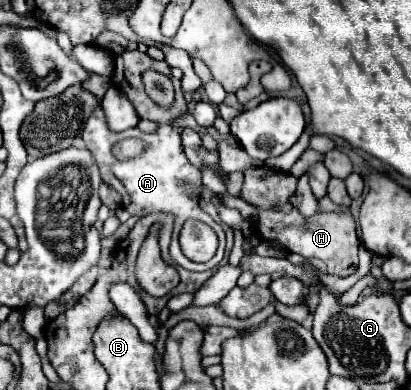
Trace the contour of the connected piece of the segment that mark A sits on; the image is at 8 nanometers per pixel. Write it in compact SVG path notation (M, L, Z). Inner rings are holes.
M98 107L98 109L94 109L94 113L90 115L90 119L86 121L82 139L84 139L84 145L86 145L86 147L92 151L92 155L96 157L96 163L98 163L98 167L100 167L102 177L108 179L108 181L116 179L116 181L122 185L124 195L126 195L126 199L122 201L122 207L124 207L132 217L142 217L142 215L158 213L158 211L162 211L162 213L172 213L172 215L174 215L174 231L172 231L170 255L172 255L172 259L174 259L178 265L182 265L182 267L188 269L188 271L208 271L208 269L216 267L216 265L222 261L222 257L224 257L224 231L222 231L222 227L220 227L216 221L212 221L212 217L200 209L198 201L192 199L192 197L180 187L182 181L198 183L200 171L188 161L188 157L184 157L180 133L178 133L174 127L170 127L170 125L158 125L158 133L156 133L156 135L142 133L142 131L136 129L136 127L134 127L134 129L128 129L128 131L124 131L124 133L112 133L112 131L108 129L106 121L104 121L102 109ZM128 137L142 139L142 141L148 143L148 145L146 145L146 149L144 149L140 155L136 155L136 157L132 157L132 159L120 161L120 159L114 157L112 145L118 143L118 141L122 141L122 139L128 139ZM186 219L198 219L198 221L202 221L202 223L206 223L206 225L210 225L210 227L216 231L216 235L218 235L218 239L220 239L220 247L218 247L216 255L214 255L210 261L206 261L206 263L194 263L194 261L190 261L188 257L184 257L184 253L180 251L178 233L180 233L180 229L182 229L182 225L184 225Z

